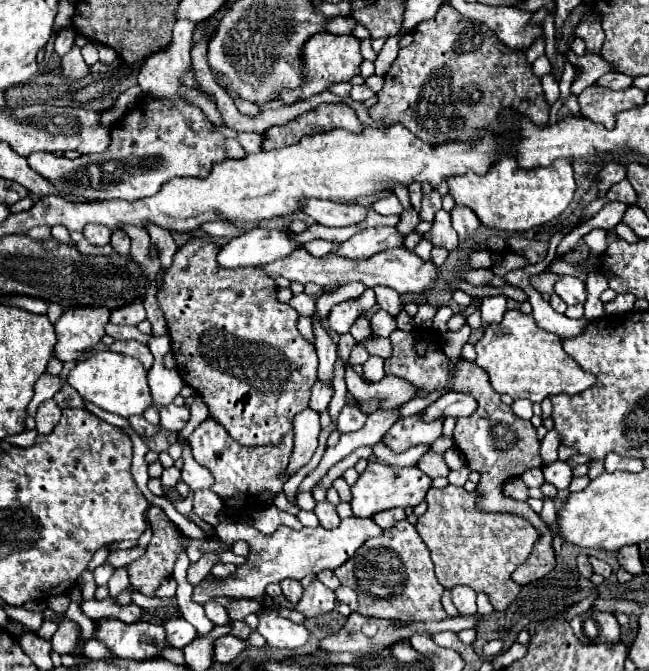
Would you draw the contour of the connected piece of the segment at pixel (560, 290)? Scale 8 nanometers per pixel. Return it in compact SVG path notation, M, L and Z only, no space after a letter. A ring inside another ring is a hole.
M560 275L560 279L554 285L554 293L564 299L566 305L584 303L584 281L572 275Z

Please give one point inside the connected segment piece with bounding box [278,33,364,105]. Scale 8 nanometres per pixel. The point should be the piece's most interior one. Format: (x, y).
(326, 59)

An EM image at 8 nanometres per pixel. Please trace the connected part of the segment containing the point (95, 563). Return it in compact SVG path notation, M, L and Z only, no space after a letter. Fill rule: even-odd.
M110 544L106 547L99 549L92 557L90 563L88 564L88 570L94 571L98 566L102 565L110 554Z

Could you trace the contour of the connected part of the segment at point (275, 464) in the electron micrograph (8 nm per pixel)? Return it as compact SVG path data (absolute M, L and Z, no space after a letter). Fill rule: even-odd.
M206 419L202 421L194 433L188 437L190 445L192 445L192 455L194 459L208 467L216 479L214 483L214 493L218 493L222 499L228 499L236 493L244 493L248 495L250 505L256 503L256 495L260 491L272 491L274 495L282 491L282 485L286 479L278 479L278 473L284 473L286 465L288 465L288 457L292 453L292 431L284 437L284 443L280 443L280 447L242 447L238 445L232 437L226 435L224 427L220 427L220 423L216 423L214 419Z

